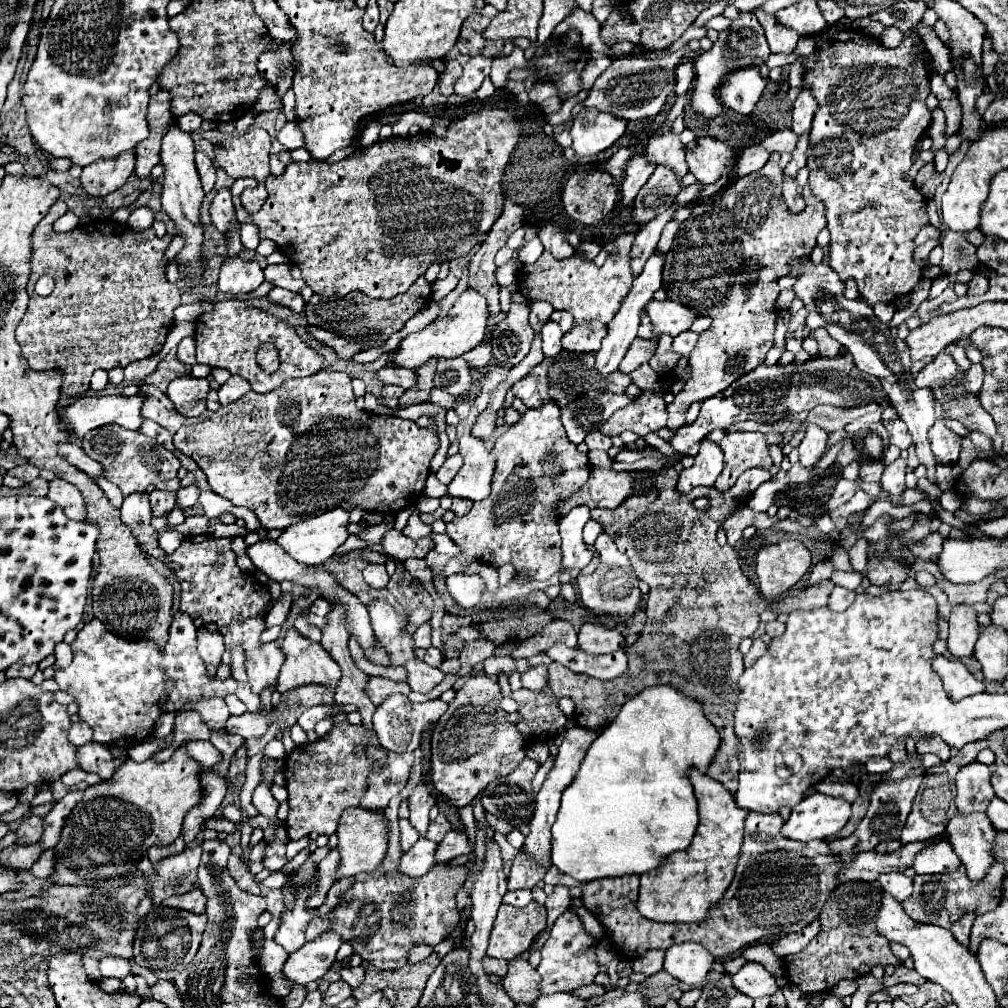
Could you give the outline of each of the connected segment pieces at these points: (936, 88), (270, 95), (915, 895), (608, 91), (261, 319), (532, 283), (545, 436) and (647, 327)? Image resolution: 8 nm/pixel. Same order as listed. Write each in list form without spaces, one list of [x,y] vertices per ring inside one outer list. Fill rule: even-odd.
[[[932,75],[932,93],[938,97],[938,101],[942,101],[942,99],[954,99],[956,95],[954,95],[954,91],[946,85],[946,81],[944,81],[944,75]]]
[[[262,89],[260,97],[258,97],[256,105],[254,105],[254,111],[256,113],[264,113],[264,111],[274,111],[274,109],[282,111],[282,101],[278,99],[274,89]]]
[[[996,863],[988,871],[982,883],[970,881],[964,865],[958,871],[946,873],[946,875],[916,875],[914,891],[906,901],[902,901],[902,907],[906,915],[918,923],[930,923],[930,925],[940,925],[940,927],[950,929],[964,913],[982,915],[982,913],[996,909],[1002,901],[1002,879],[1004,877],[1006,877],[1006,871],[1002,863]]]
[[[676,51],[658,59],[614,59],[610,67],[596,79],[588,97],[582,101],[586,107],[596,107],[600,111],[612,113],[616,117],[624,117],[628,121],[656,117],[664,107],[668,95],[674,91],[676,83],[676,67],[682,61],[684,53]]]
[[[208,299],[212,303],[212,311],[206,311],[198,317],[196,321],[196,357],[198,357],[198,363],[204,363],[204,365],[210,365],[212,369],[214,367],[224,367],[228,369],[232,375],[240,375],[244,377],[250,385],[252,385],[252,391],[256,393],[268,393],[272,391],[274,387],[282,385],[282,381],[286,379],[292,379],[292,377],[308,377],[308,375],[314,375],[318,373],[320,369],[324,369],[324,357],[308,347],[308,343],[298,335],[296,327],[292,327],[290,323],[254,307],[250,301],[244,301],[244,299]],[[262,343],[272,343],[280,355],[280,367],[276,373],[266,373],[264,369],[258,367],[258,361],[256,361],[256,351]]]
[[[634,233],[620,235],[614,241],[618,253],[610,255],[602,267],[596,267],[592,261],[586,261],[580,255],[572,255],[568,259],[554,259],[550,251],[544,251],[536,263],[522,267],[520,295],[530,301],[548,301],[556,311],[572,313],[578,325],[586,325],[588,321],[600,321],[608,325],[614,313],[618,313],[618,307],[634,281],[628,255],[632,241]]]
[[[542,401],[540,407],[528,409],[520,415],[516,425],[510,425],[494,445],[496,455],[496,471],[492,477],[492,493],[474,503],[472,511],[464,517],[454,517],[448,523],[448,535],[462,549],[460,559],[484,559],[492,567],[502,567],[506,563],[514,565],[514,569],[528,569],[530,579],[550,579],[556,571],[560,571],[562,551],[560,551],[560,533],[558,521],[550,519],[552,509],[562,499],[568,499],[574,491],[586,483],[590,475],[590,463],[584,453],[576,449],[574,443],[566,437],[566,431],[560,423],[560,407],[556,401]]]
[[[642,311],[642,323],[638,327],[638,337],[640,339],[658,339],[660,337],[660,333],[652,331],[652,323],[650,323],[650,317],[646,315],[646,311]]]

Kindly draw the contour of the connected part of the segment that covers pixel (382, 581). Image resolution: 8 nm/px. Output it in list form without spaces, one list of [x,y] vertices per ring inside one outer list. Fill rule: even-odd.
[[[370,563],[366,565],[364,569],[364,581],[374,587],[374,589],[382,589],[388,585],[388,573],[386,573],[386,567],[384,565],[376,565],[376,563]]]

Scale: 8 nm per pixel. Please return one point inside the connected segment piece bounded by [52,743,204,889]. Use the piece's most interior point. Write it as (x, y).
(117, 821)

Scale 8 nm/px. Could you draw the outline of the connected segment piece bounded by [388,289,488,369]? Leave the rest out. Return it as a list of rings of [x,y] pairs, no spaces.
[[[466,289],[454,303],[454,307],[450,309],[448,317],[436,319],[432,325],[428,325],[424,331],[412,333],[408,335],[398,349],[394,349],[390,353],[390,367],[406,367],[406,369],[418,369],[422,367],[428,359],[436,357],[444,357],[444,359],[454,359],[458,355],[464,355],[466,351],[474,349],[476,345],[480,345],[484,341],[484,333],[486,333],[486,319],[488,319],[488,311],[486,311],[486,299],[482,295],[478,295],[478,291],[474,289]]]

